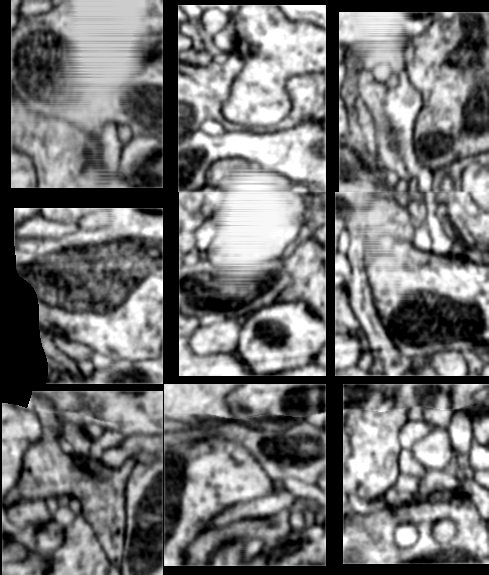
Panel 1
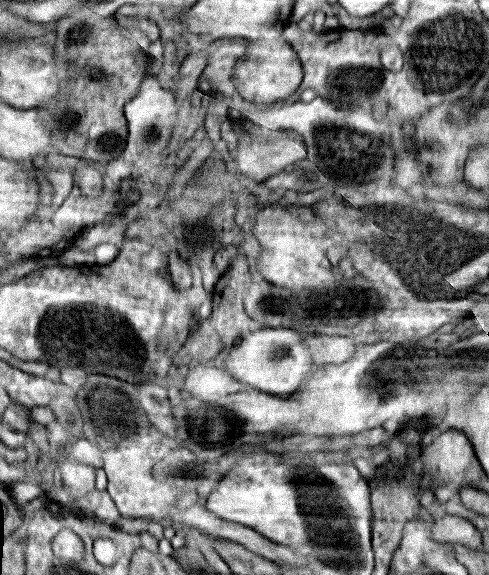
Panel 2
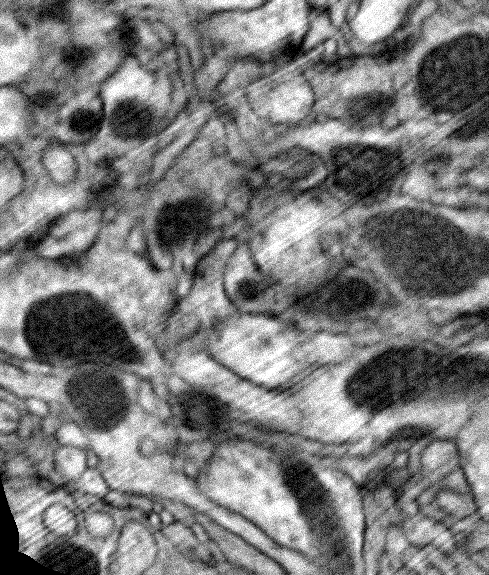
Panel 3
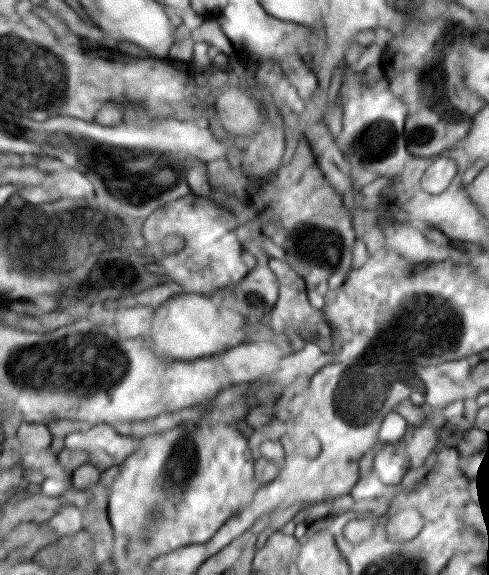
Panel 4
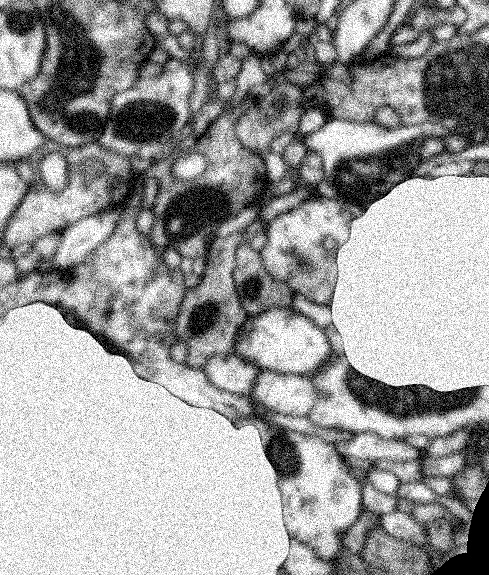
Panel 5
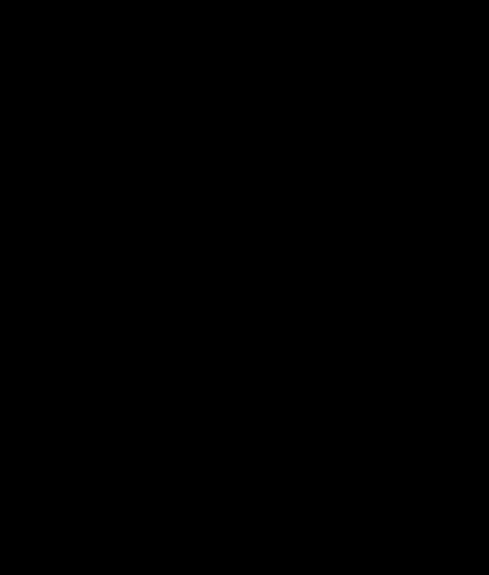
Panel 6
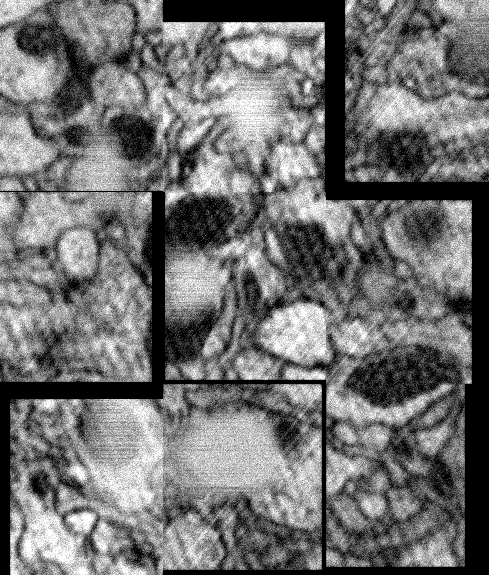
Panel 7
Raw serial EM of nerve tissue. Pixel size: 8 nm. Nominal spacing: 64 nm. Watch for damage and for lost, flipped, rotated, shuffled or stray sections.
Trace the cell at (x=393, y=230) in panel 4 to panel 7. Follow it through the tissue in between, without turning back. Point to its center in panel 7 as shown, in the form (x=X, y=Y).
(x=78, y=250)

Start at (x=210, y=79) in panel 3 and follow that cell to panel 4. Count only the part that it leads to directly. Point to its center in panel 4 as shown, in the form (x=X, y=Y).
(x=303, y=80)

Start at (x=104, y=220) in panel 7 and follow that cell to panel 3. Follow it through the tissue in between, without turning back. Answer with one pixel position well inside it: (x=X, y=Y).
(x=28, y=216)

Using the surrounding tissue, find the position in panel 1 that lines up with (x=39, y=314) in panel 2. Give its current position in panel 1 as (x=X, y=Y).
(x=484, y=305)

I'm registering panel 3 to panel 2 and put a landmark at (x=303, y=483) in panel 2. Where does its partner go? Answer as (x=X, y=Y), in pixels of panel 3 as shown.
(x=302, y=487)

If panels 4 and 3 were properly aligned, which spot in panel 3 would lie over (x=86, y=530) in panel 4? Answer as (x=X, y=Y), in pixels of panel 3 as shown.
(x=381, y=551)

